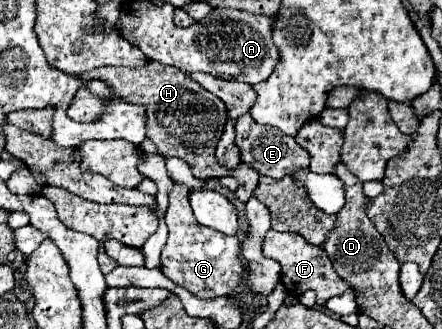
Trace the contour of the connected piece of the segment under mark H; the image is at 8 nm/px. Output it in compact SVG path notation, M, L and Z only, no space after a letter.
M148 60L138 70L124 66L100 66L82 74L82 78L100 78L106 84L110 82L118 98L134 104L144 104L148 116L146 138L150 138L158 146L162 156L178 156L186 160L196 178L234 176L240 182L235 195L242 202L248 202L248 198L254 194L260 178L256 170L250 170L246 162L240 162L236 170L226 170L226 166L218 166L218 160L214 156L216 144L228 118L226 104L218 100L216 94L210 94L208 90L198 86L198 82L180 72L176 66L166 66L154 60Z

